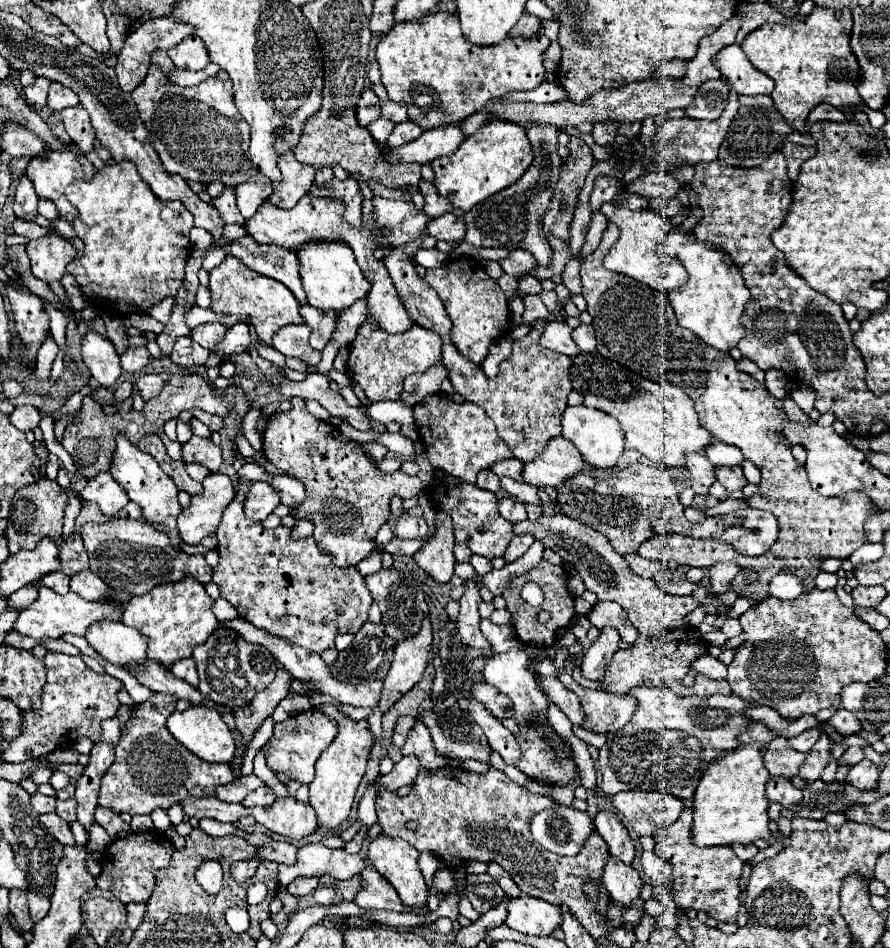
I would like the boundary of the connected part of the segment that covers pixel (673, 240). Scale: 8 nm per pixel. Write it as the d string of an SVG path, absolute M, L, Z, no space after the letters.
M674 228L670 236L658 246L662 256L678 258L688 270L688 284L682 290L670 292L670 302L674 306L678 324L682 328L692 330L698 338L702 338L708 346L730 352L738 346L738 340L746 334L742 326L742 316L746 312L746 304L750 302L750 292L744 286L740 270L732 264L730 256L718 250L708 242L700 242L692 232L682 232Z

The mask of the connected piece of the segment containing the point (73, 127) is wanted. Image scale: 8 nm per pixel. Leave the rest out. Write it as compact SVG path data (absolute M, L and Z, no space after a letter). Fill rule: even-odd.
M78 104L72 108L64 108L60 114L62 114L62 122L70 140L80 146L80 152L84 154L90 152L94 148L96 136L94 136L94 126L90 124L86 110Z

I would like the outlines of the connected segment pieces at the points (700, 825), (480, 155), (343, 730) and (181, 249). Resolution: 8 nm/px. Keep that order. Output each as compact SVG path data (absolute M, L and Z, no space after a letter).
M740 744L734 752L718 756L704 772L692 798L692 844L722 846L722 844L754 844L756 840L770 840L768 830L768 800L764 786L770 774L764 768L758 744Z
M490 118L472 136L468 136L454 154L440 156L430 166L436 174L434 184L440 196L448 198L452 206L468 212L478 202L514 184L526 172L532 160L534 160L534 154L524 128L508 120Z
M324 706L320 710L328 718L334 718L338 722L338 734L336 734L334 742L320 754L320 758L316 762L316 778L308 784L308 788L310 788L310 804L318 816L318 826L334 832L334 830L340 830L340 826L350 816L350 810L354 804L354 794L366 772L366 762L368 762L374 740L372 740L366 720L356 722L356 720L340 714L334 706Z
M130 160L106 164L90 180L76 180L66 188L66 198L80 212L72 226L76 236L84 242L82 258L70 262L66 272L78 280L90 304L130 314L144 312L148 306L178 292L184 282L184 264L190 254L188 234L194 228L194 216L186 212L184 204L178 204L176 200L158 200L158 196L150 192L150 186L138 176Z

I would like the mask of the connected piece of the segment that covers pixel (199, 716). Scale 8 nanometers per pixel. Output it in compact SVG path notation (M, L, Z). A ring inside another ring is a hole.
M188 708L168 718L170 734L204 762L230 762L234 740L222 716L210 708Z

